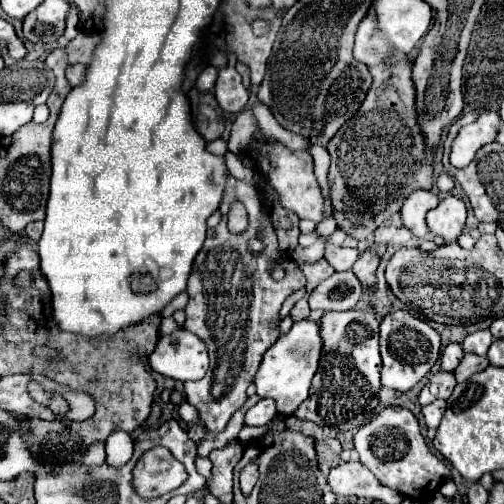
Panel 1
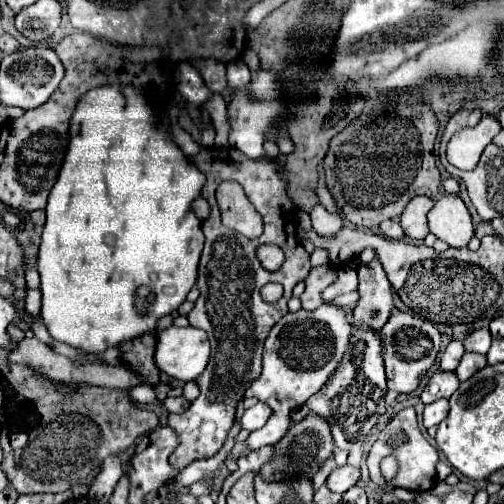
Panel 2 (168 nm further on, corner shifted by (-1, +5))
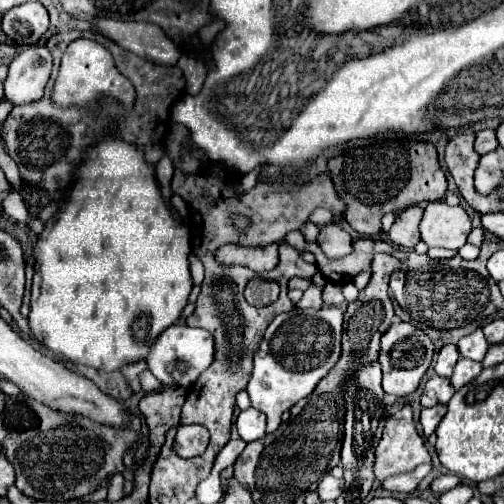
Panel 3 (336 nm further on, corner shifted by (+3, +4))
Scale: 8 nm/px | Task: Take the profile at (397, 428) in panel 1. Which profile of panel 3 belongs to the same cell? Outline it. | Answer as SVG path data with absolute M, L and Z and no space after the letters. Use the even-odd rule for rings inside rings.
M406 404L386 422L382 440L376 446L374 476L378 482L384 482L388 476L412 472L418 464L424 464L428 460L430 452L426 450L424 440L416 432L412 408L410 404Z

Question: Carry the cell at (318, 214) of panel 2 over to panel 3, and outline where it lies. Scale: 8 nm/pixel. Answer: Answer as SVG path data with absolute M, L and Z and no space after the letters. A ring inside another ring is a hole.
M330 222L330 224L320 228L316 244L324 250L326 256L340 258L340 256L350 254L350 250L352 250L352 236L340 224Z

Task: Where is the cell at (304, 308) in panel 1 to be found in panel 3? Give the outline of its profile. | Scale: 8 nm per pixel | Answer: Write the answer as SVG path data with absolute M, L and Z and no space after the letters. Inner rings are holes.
M314 282L308 286L308 290L304 290L304 296L300 298L300 302L296 304L298 308L322 308L322 286L316 286Z

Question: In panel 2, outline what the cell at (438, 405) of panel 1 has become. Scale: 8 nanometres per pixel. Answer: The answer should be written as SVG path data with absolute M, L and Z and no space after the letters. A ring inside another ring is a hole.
M438 399L424 407L424 427L438 425L448 415L448 399Z

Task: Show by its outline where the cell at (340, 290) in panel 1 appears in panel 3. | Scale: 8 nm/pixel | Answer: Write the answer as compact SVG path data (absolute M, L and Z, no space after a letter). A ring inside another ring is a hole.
M328 282L324 286L324 304L326 306L340 306L344 304L344 296L342 296L342 286L336 282Z

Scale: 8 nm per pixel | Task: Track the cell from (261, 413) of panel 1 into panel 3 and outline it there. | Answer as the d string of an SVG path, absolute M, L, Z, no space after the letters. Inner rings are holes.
M248 408L248 410L240 412L236 418L236 430L238 430L240 438L246 442L262 438L266 434L264 432L266 430L266 414L262 414L256 408Z

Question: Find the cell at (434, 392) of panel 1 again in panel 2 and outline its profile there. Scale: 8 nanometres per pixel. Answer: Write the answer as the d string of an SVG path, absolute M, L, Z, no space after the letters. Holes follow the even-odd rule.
M438 371L430 377L430 381L426 383L420 399L424 403L432 403L436 399L442 399L442 397L450 397L456 389L458 389L460 381L456 377L456 373L446 373L446 371Z

